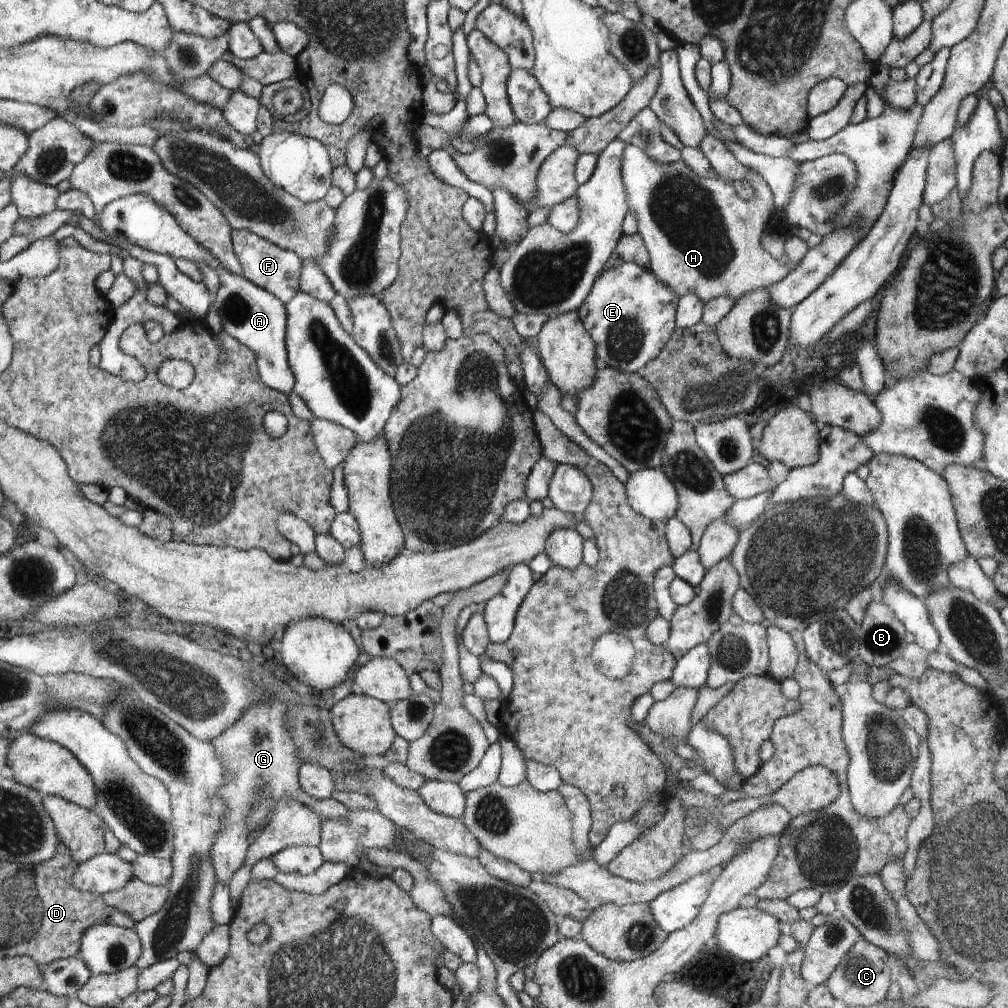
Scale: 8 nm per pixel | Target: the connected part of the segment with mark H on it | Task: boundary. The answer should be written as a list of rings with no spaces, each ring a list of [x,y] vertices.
[[[626,145],[624,149],[621,175],[627,192],[629,211],[635,214],[638,232],[649,252],[649,270],[664,286],[673,290],[678,298],[686,293],[696,293],[704,305],[718,297],[729,297],[736,302],[753,290],[766,289],[782,280],[792,268],[798,266],[809,251],[807,242],[793,234],[785,238],[782,260],[775,259],[763,249],[761,237],[777,210],[767,181],[752,168],[748,168],[746,178],[755,190],[754,198],[750,201],[740,199],[732,184],[721,178],[699,177],[682,160],[669,165],[658,164],[640,150],[640,147],[634,145]]]

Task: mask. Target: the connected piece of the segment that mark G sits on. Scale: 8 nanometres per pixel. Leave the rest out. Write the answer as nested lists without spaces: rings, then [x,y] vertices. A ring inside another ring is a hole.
[[[269,698],[264,703],[257,703],[256,707],[249,707],[228,730],[210,742],[223,762],[227,778],[227,784],[220,787],[216,794],[221,801],[225,802],[227,811],[225,818],[221,818],[223,826],[211,850],[211,861],[215,868],[216,878],[223,885],[229,884],[234,872],[246,860],[249,842],[245,822],[256,799],[259,801],[270,799],[273,804],[276,804],[281,798],[290,797],[308,805],[320,820],[338,821],[344,819],[350,812],[332,796],[315,797],[302,790],[299,780],[300,764],[297,758],[297,749],[287,730],[288,707],[290,706],[281,703],[276,698]]]

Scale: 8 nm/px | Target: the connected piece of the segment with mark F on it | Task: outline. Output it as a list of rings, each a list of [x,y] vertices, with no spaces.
[[[249,230],[231,232],[233,251],[242,265],[245,277],[257,287],[268,291],[286,304],[300,292],[300,275],[304,260],[292,251],[282,250],[279,246],[260,238]]]

